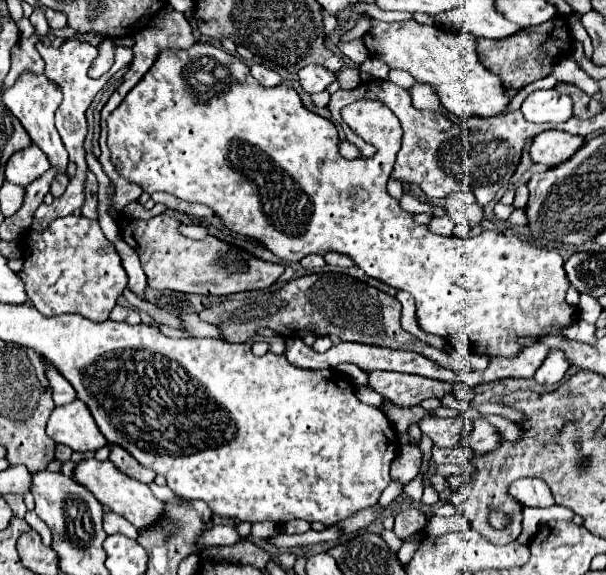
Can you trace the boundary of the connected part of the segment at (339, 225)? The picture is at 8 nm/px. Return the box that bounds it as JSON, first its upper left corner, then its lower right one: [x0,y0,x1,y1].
[107,42,577,356]

